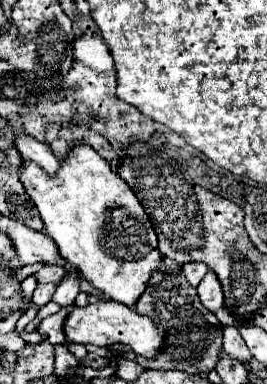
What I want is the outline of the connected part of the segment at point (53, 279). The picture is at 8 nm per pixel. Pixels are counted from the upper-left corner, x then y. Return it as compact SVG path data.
M44 265L38 273L36 279L38 283L60 283L66 277L66 269L64 267L56 267L56 265Z

